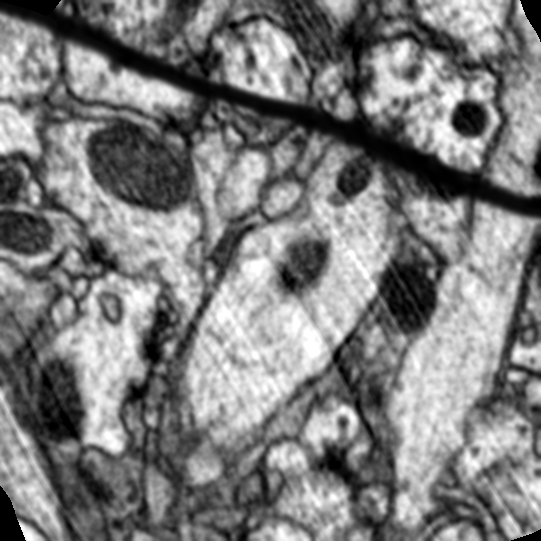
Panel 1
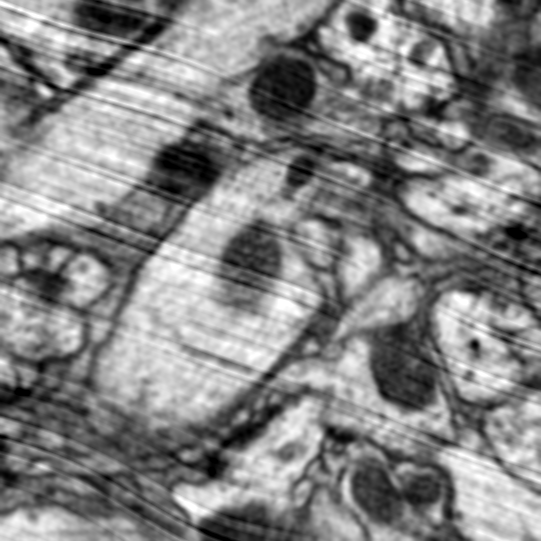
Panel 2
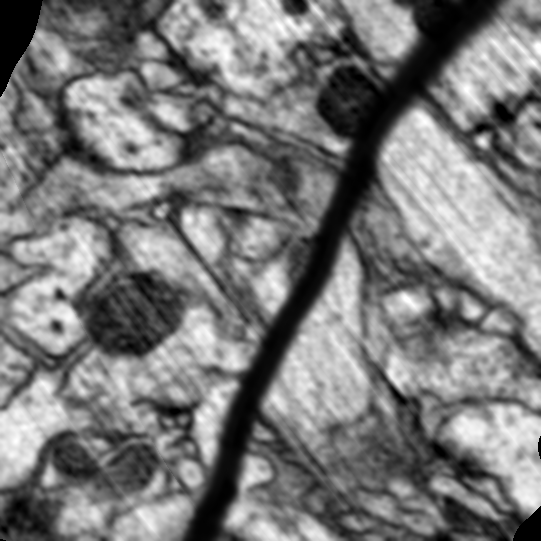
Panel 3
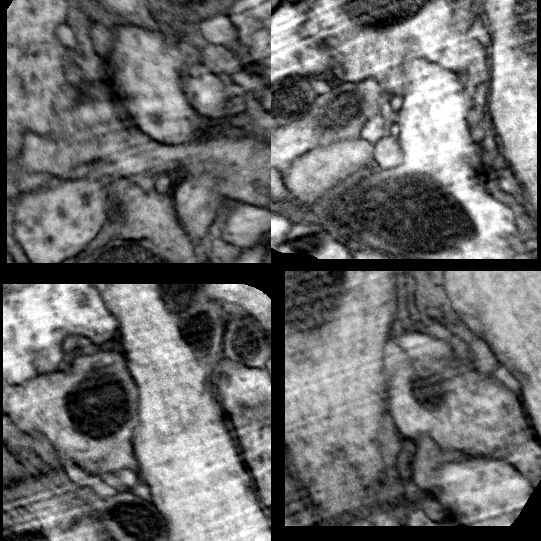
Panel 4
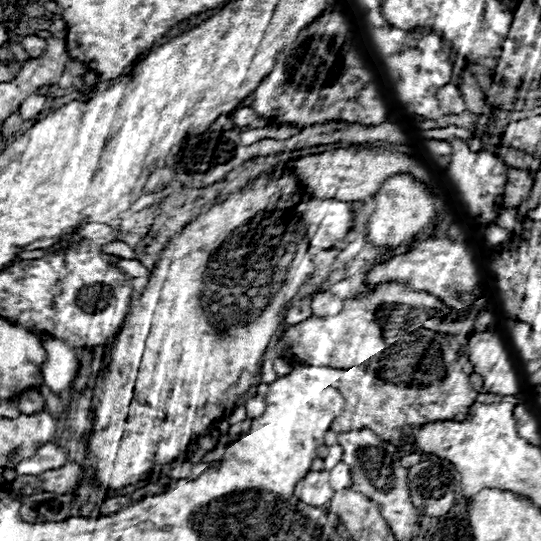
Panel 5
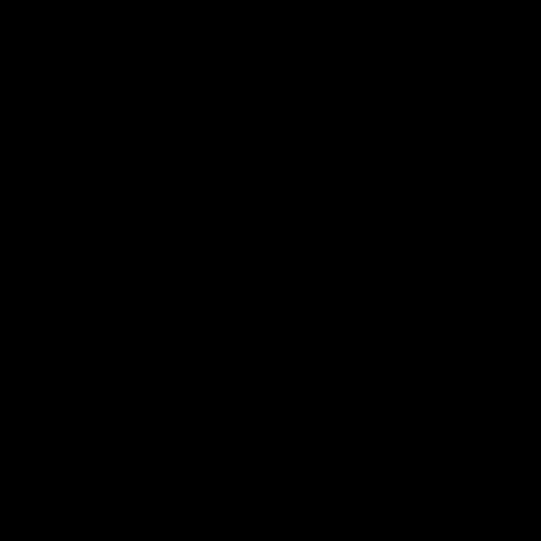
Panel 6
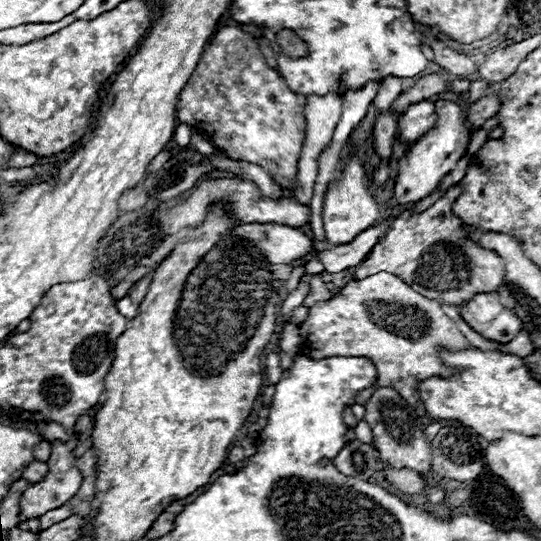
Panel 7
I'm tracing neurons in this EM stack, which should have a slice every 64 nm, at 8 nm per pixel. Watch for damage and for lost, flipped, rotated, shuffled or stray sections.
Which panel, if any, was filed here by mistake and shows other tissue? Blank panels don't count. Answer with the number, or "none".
none

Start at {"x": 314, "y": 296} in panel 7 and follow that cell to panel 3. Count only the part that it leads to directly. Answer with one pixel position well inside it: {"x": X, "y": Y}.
{"x": 233, "y": 326}

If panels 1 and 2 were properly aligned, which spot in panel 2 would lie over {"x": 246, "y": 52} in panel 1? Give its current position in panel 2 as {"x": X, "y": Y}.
{"x": 517, "y": 201}

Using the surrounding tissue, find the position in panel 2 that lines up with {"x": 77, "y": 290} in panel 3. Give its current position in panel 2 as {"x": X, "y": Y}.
{"x": 444, "y": 357}

